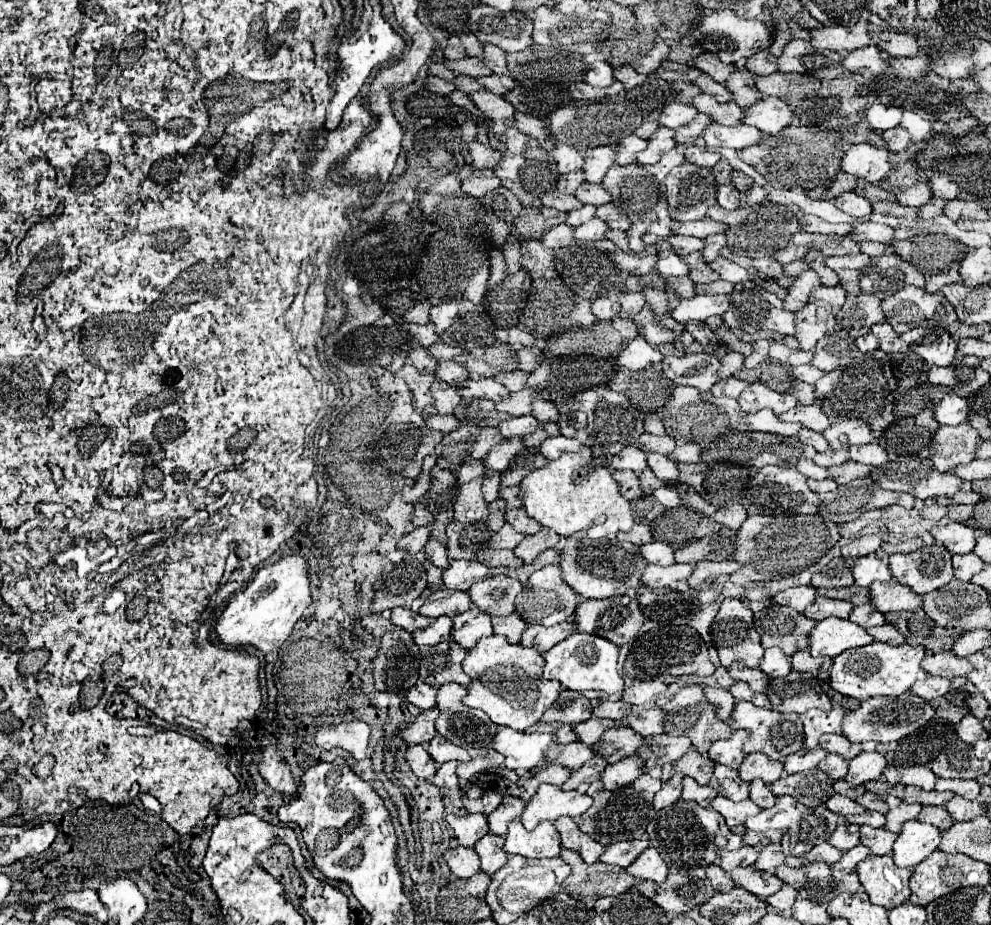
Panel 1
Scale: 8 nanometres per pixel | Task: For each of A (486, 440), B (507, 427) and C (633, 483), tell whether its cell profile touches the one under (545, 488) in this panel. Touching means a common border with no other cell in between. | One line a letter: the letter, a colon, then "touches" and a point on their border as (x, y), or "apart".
A: apart
B: apart
C: touches (619, 487)

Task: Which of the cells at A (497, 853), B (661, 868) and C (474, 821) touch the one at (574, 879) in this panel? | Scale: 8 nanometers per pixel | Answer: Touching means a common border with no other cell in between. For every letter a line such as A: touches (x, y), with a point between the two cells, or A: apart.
A: apart
B: touches (631, 874)
C: apart

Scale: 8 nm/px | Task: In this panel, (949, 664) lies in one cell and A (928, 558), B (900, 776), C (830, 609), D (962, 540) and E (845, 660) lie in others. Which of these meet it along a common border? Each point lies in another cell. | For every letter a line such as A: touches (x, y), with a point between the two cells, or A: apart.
A: apart
B: apart
C: apart
D: apart
E: touches (922, 667)

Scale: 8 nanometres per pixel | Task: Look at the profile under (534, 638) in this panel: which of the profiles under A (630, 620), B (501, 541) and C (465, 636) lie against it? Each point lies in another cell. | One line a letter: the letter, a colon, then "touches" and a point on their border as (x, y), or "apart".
A: touches (576, 623)
B: apart
C: apart

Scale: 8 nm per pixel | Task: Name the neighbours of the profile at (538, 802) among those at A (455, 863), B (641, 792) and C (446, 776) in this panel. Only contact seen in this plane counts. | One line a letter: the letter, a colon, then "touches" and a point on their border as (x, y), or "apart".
A: apart
B: touches (589, 808)
C: apart

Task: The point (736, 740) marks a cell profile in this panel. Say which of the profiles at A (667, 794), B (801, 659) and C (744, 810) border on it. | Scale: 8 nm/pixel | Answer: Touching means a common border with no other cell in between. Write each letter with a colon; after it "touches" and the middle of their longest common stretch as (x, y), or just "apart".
A: apart
B: apart
C: apart

